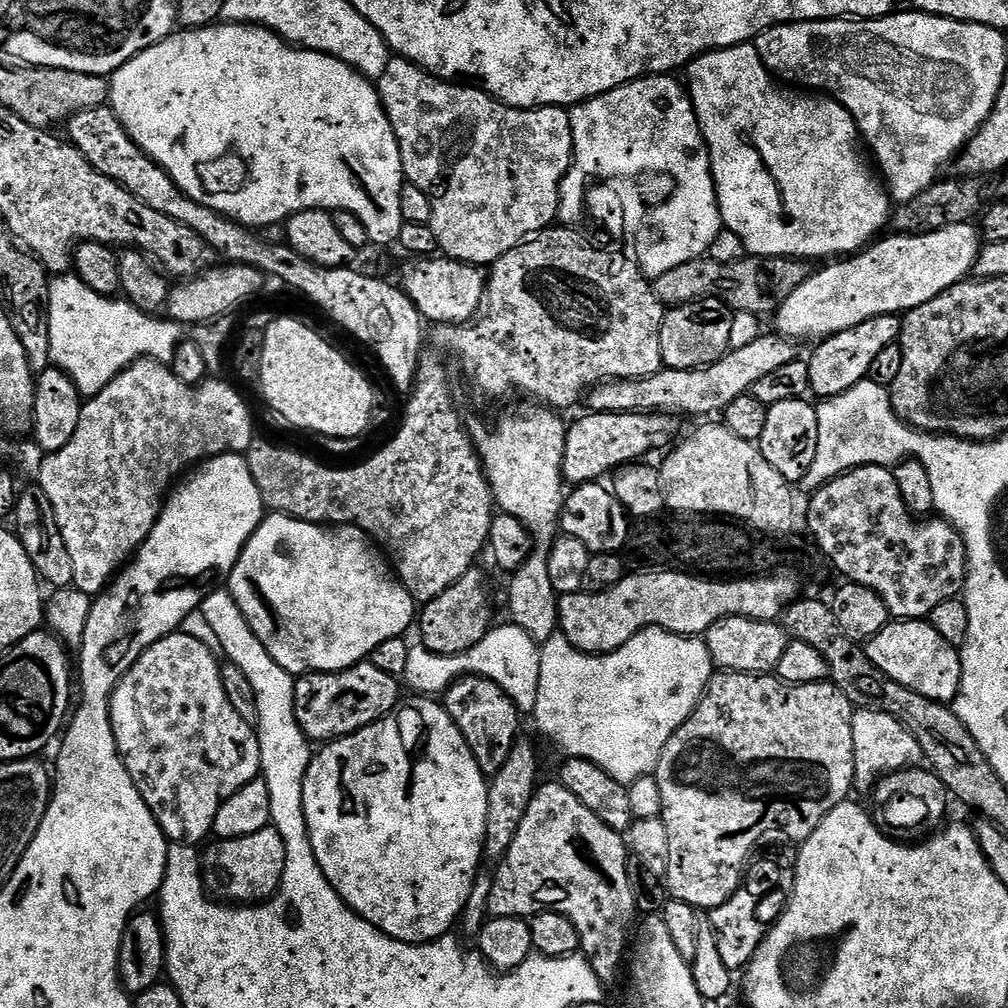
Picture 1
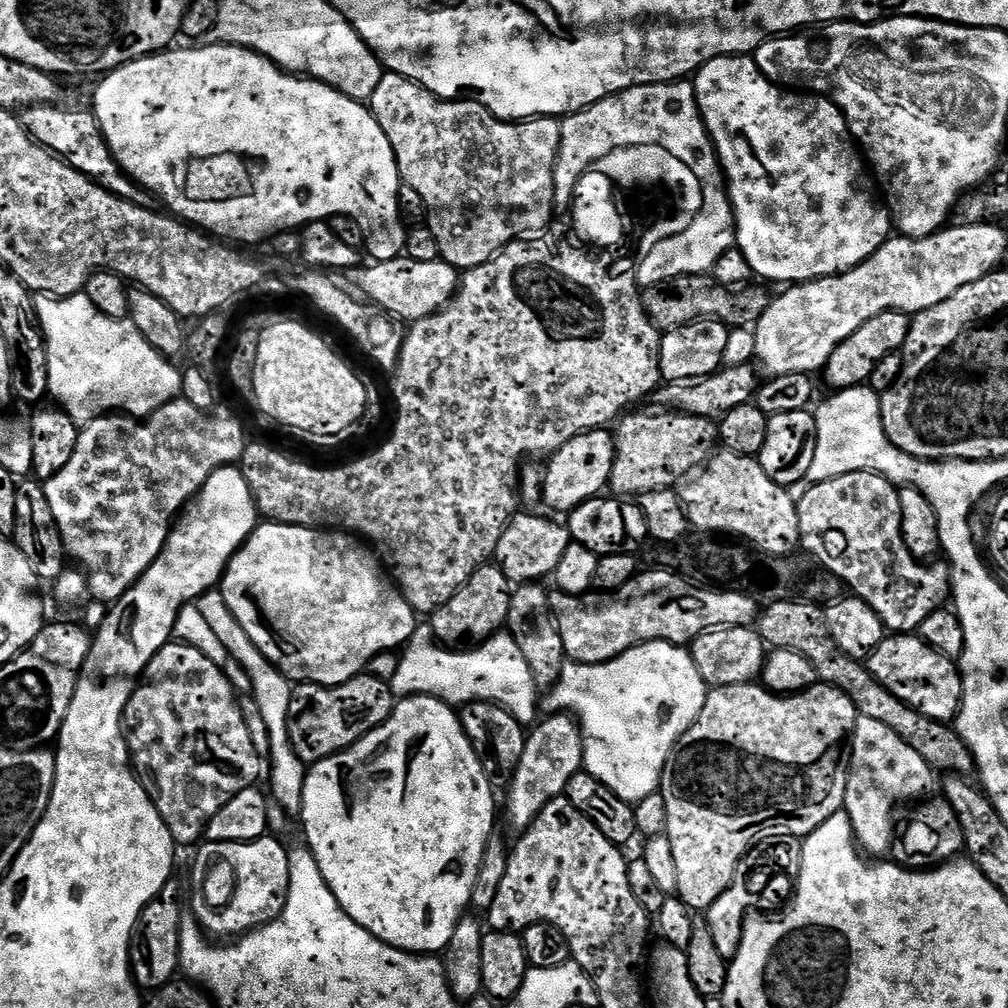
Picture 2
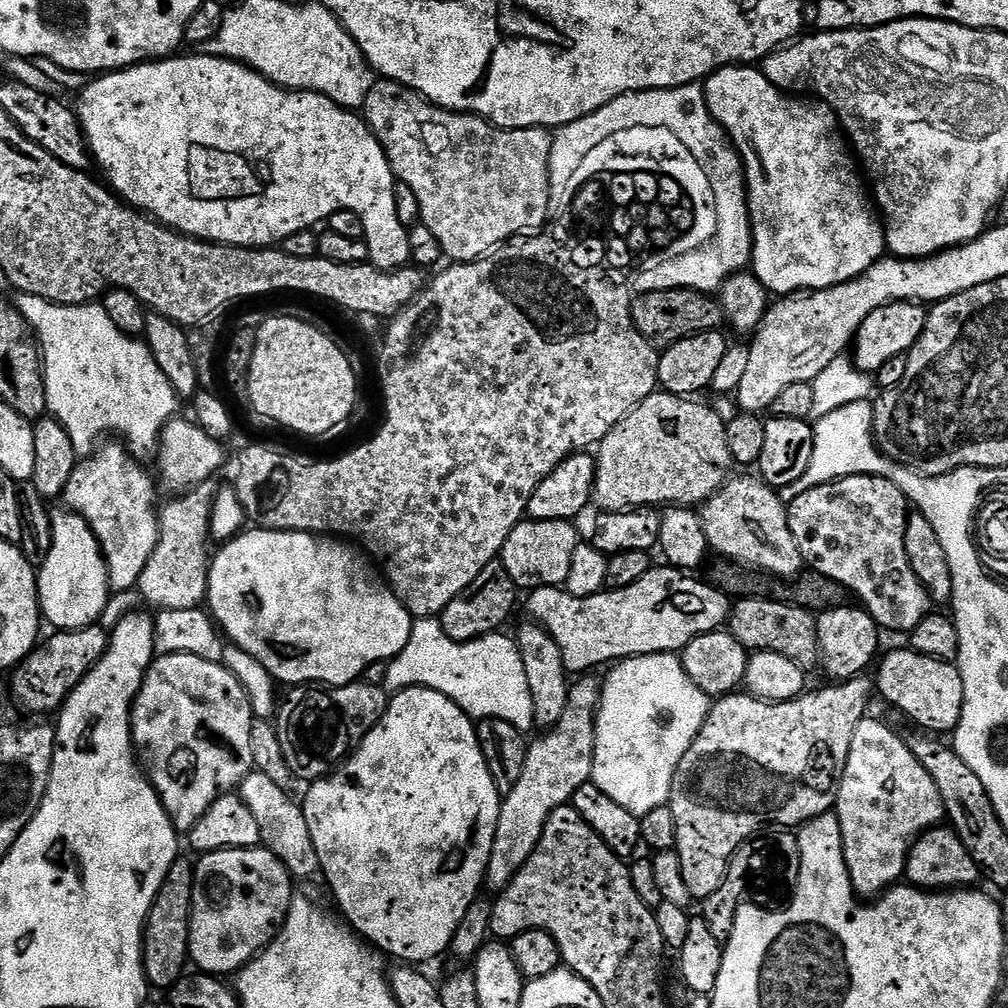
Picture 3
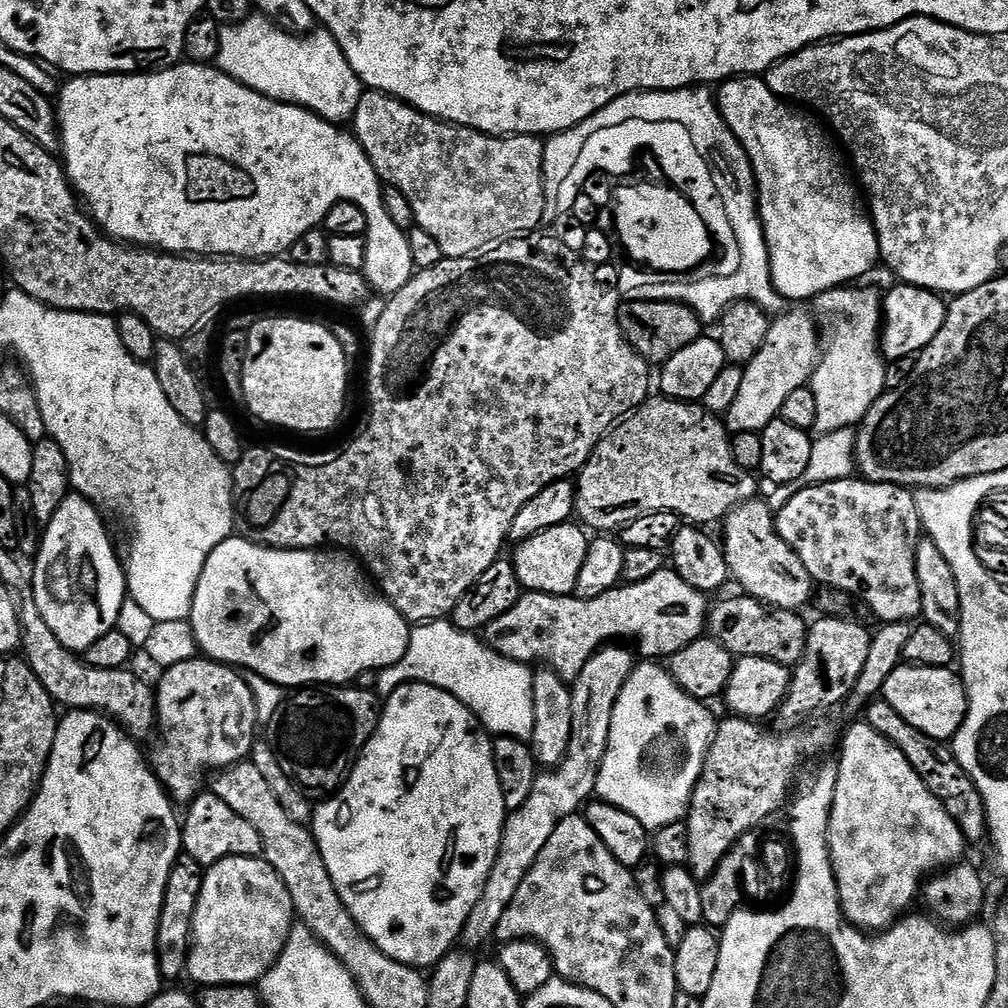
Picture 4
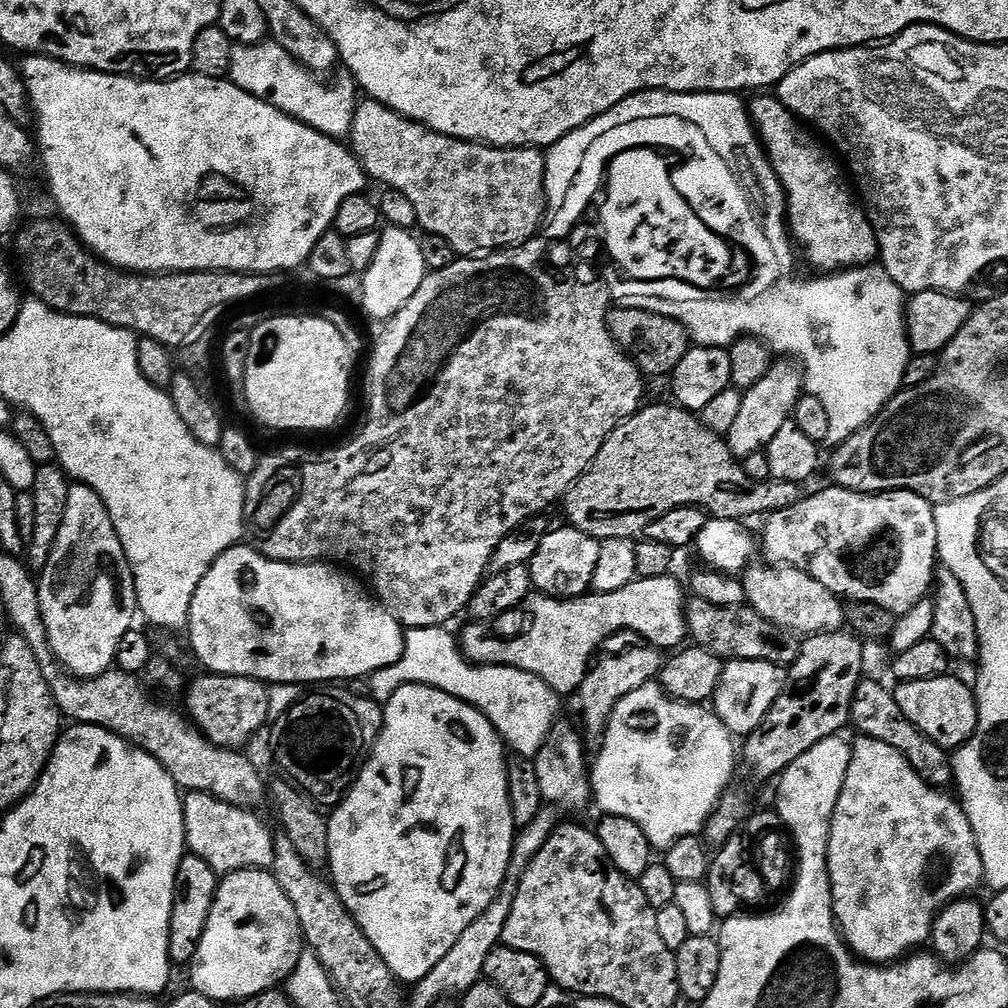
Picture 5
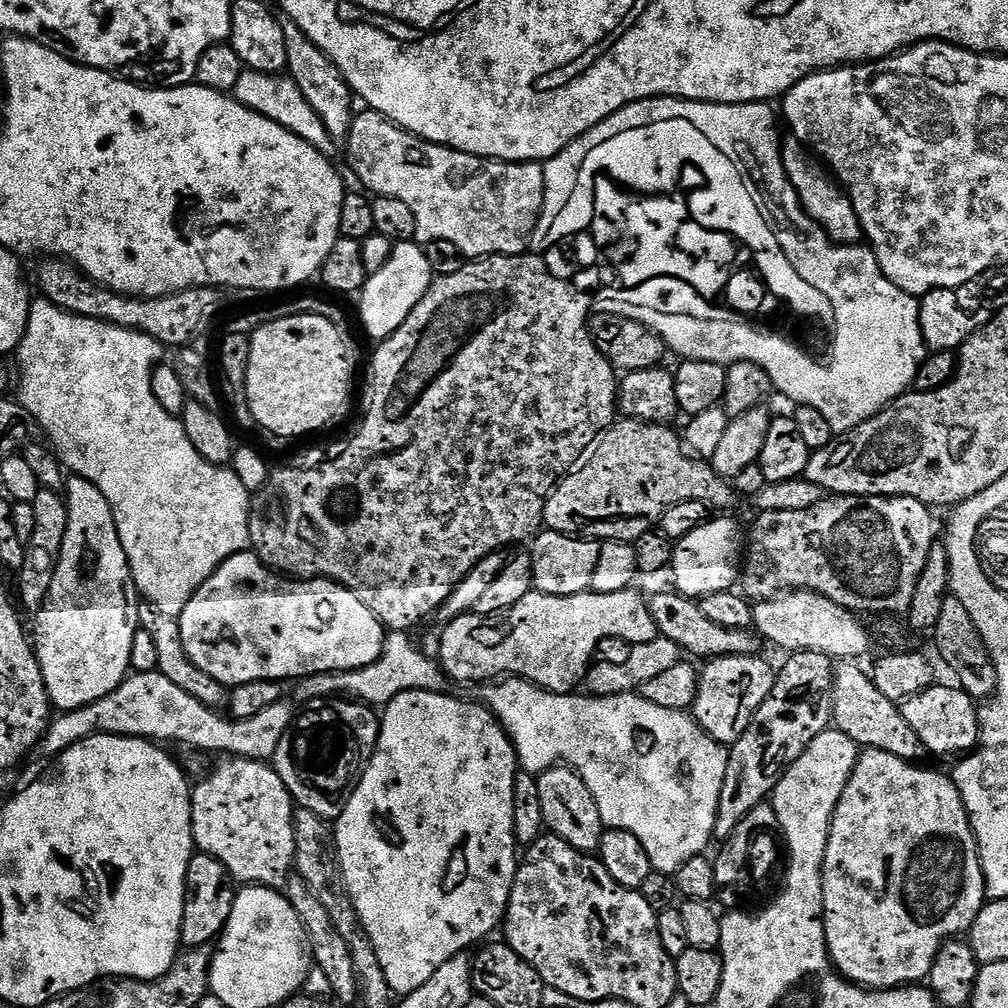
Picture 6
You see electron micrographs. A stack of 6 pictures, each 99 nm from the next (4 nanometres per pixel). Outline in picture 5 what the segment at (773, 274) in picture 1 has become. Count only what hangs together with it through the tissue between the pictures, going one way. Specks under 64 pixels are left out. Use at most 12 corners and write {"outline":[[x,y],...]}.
{"outline":[[612,306],[608,332],[645,377],[667,377],[689,334],[650,309]]}

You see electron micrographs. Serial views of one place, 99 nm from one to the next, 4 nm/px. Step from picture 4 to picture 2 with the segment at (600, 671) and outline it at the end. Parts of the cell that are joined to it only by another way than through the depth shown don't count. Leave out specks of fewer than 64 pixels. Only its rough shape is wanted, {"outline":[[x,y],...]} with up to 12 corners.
{"outline":[[577,717],[527,733],[506,789],[508,824],[526,831],[584,767]]}

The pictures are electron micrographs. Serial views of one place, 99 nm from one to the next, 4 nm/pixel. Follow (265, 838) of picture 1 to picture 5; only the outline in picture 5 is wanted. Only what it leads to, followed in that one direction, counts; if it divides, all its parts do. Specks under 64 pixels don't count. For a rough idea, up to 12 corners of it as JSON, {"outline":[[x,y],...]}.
{"outline":[[271,871],[216,885],[191,991],[283,985],[306,945]]}

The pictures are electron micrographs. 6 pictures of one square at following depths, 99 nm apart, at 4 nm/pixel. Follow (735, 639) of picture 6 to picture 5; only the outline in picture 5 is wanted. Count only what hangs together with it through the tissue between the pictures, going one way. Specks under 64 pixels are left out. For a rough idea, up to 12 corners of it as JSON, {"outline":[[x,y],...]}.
{"outline":[[692,596],[691,643],[722,661],[790,666],[801,641],[753,608]]}

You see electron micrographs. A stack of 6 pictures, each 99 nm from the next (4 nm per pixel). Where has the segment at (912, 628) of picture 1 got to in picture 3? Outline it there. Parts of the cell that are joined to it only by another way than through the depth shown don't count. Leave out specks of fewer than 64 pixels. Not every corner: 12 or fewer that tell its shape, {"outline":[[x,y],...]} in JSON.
{"outline":[[907,646],[875,665],[875,691],[925,733],[955,733],[959,667]]}

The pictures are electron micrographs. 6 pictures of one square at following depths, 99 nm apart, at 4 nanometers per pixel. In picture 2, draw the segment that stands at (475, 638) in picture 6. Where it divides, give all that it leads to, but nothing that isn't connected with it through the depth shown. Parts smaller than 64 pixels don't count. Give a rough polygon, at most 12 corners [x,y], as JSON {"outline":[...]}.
{"outline":[[675,571],[550,603],[565,657],[748,626],[756,600]]}

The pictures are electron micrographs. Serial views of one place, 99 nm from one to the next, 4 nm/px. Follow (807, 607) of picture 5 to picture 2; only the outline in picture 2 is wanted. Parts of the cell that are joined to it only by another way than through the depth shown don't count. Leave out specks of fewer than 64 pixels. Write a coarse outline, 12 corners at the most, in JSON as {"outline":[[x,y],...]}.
{"outline":[[717,451],[679,493],[689,525],[773,558],[797,501],[757,457]]}

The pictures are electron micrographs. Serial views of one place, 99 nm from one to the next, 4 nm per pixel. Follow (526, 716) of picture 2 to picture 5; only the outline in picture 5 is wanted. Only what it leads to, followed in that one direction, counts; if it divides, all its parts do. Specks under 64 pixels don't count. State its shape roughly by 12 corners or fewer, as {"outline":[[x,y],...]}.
{"outline":[[444,626],[407,629],[372,673],[383,706],[403,684],[477,708],[534,758],[561,697],[521,668],[471,663]]}

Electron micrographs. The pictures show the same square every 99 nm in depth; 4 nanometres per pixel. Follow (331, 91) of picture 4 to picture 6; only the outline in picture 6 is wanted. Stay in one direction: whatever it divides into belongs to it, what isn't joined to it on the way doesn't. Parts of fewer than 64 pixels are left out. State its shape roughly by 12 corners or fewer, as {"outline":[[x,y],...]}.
{"outline":[[245,70],[234,98],[335,157],[291,76]]}

